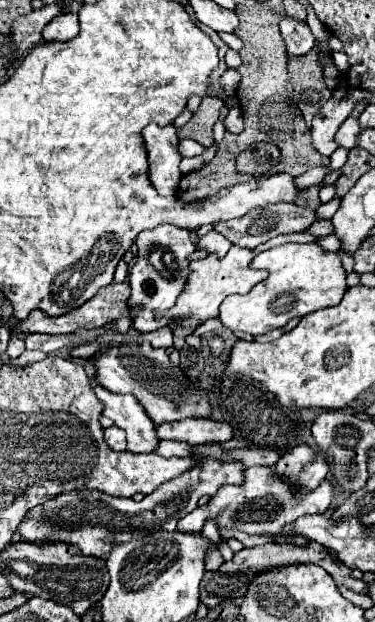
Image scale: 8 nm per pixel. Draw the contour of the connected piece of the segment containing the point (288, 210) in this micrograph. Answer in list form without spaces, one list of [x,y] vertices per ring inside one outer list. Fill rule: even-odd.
[[[278,202],[274,204],[270,210],[252,210],[242,218],[234,218],[234,220],[226,220],[226,222],[218,222],[214,226],[216,232],[220,232],[222,236],[226,236],[232,244],[242,246],[242,248],[256,248],[258,244],[264,244],[266,240],[278,236],[278,234],[292,234],[292,232],[306,232],[312,224],[316,222],[316,210],[306,208],[306,206],[296,206],[296,204],[288,204],[288,202]]]

